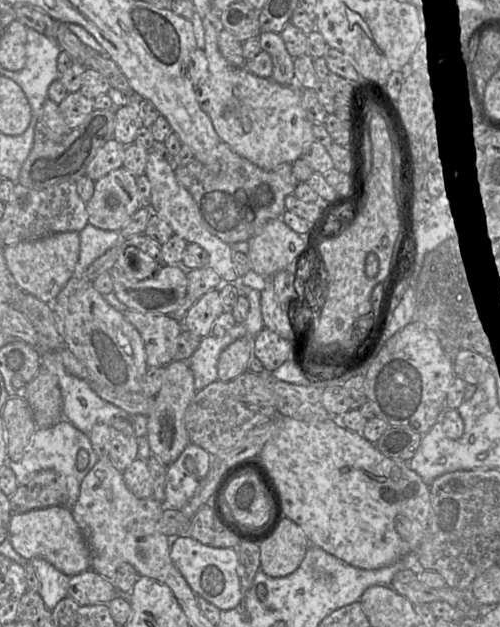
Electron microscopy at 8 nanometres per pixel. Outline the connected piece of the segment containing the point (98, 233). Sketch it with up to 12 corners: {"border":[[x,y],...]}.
{"border":[[87,224],[80,232],[76,275],[106,251],[120,247],[119,231]]}

